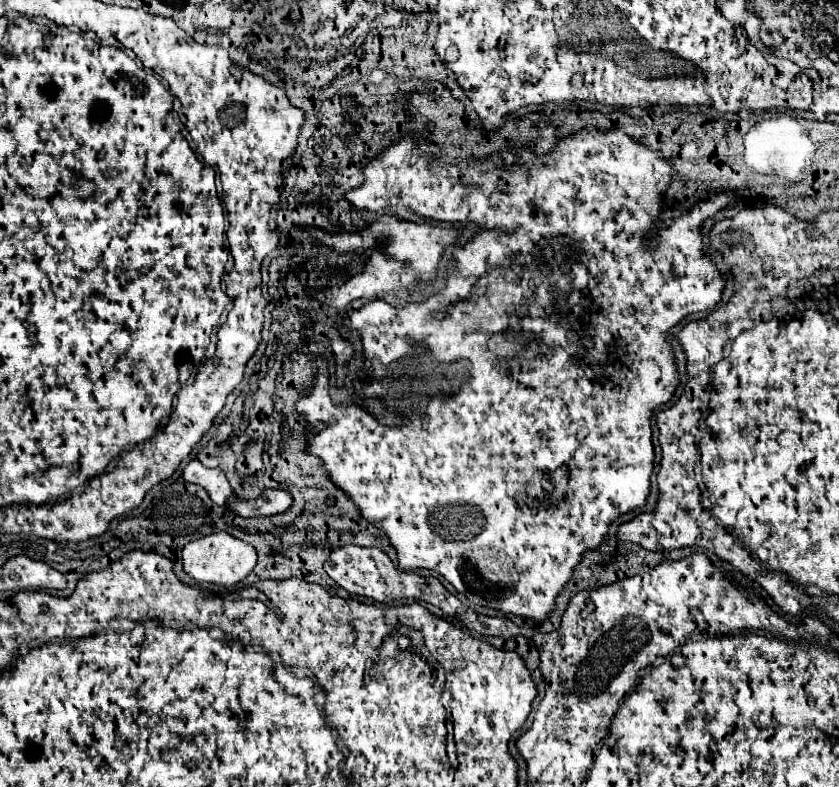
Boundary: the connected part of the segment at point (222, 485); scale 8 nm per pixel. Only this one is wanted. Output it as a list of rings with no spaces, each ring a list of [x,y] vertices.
[[[192,459],[184,471],[182,471],[182,477],[188,481],[188,483],[196,483],[200,485],[202,489],[206,489],[206,493],[210,495],[210,499],[216,503],[216,505],[224,505],[230,491],[228,491],[228,481],[226,481],[226,475],[222,469],[206,469],[204,465],[198,467],[198,459]]]

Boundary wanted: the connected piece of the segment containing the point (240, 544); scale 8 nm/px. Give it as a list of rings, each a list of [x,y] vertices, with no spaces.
[[[218,531],[196,541],[190,541],[182,549],[184,571],[200,581],[200,583],[216,583],[216,585],[236,585],[240,583],[256,565],[256,551],[252,545],[228,535],[226,531]]]

